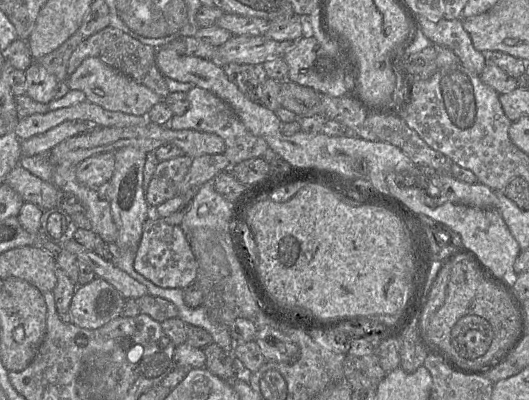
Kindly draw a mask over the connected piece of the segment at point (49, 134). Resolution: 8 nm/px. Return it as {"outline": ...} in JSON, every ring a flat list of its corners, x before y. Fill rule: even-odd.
{"outline":[[65,121,44,133,22,140,21,157,48,154,65,139,91,131,96,126,98,125,94,122]]}

